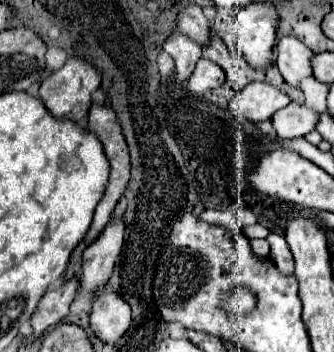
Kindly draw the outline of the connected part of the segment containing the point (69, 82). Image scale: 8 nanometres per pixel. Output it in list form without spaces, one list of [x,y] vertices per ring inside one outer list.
[[[70,58],[60,70],[52,72],[40,86],[40,98],[44,100],[46,108],[54,114],[54,116],[68,116],[70,120],[74,122],[84,122],[86,120],[86,114],[88,114],[88,108],[92,104],[90,96],[92,92],[100,86],[102,82],[102,74],[94,68],[92,62],[84,60],[84,58]]]

